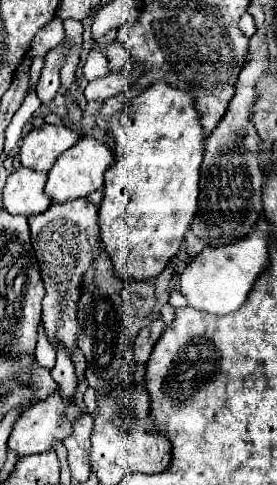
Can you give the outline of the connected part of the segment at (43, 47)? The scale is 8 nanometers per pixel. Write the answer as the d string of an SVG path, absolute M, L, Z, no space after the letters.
M55 17L49 25L45 25L33 37L27 55L29 57L45 57L45 53L55 49L55 45L59 45L61 41L63 41L63 21L59 17Z

